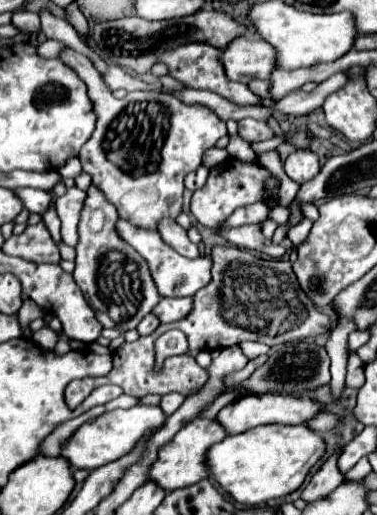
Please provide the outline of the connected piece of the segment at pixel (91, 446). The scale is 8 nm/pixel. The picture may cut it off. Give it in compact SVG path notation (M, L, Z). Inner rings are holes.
M132 406L128 410L112 410L112 412L106 412L98 418L92 418L88 420L86 424L82 424L64 444L62 444L62 450L60 450L60 456L68 460L70 468L72 470L78 470L78 468L86 468L86 470L94 470L98 466L104 466L108 462L114 462L118 460L120 456L128 454L134 444L142 438L142 434L146 430L152 430L152 428L162 428L166 422L166 416L164 412L160 410L160 406Z

